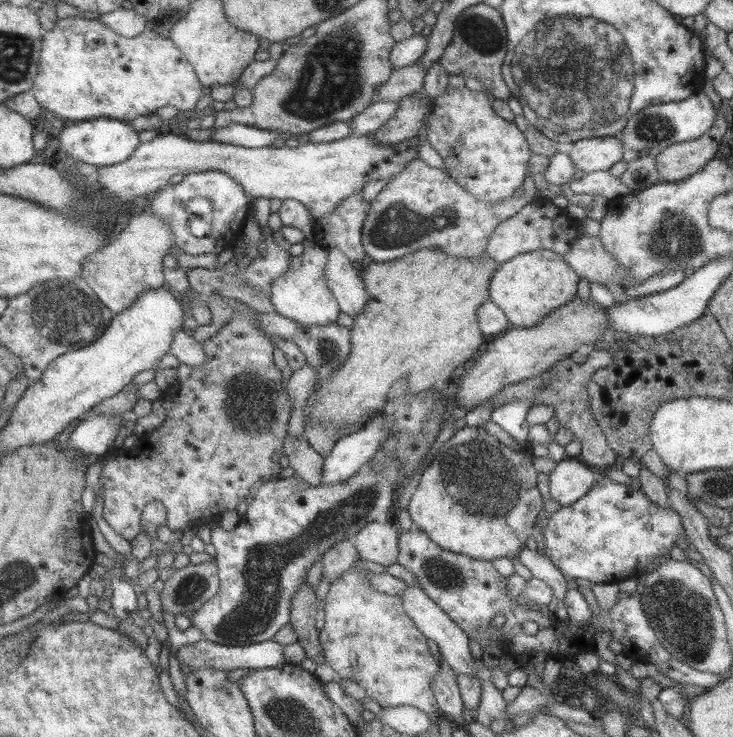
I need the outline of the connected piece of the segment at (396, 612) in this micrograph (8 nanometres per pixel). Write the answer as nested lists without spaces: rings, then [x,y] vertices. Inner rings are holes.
[[[364,570],[342,572],[333,582],[324,598],[324,624],[319,631],[325,664],[331,666],[337,679],[347,679],[365,690],[369,699],[380,707],[411,706],[425,715],[434,717],[440,713],[434,700],[432,681],[439,673],[440,662],[435,660],[427,646],[427,639],[415,627],[411,617],[405,613],[399,595],[388,595],[375,591]]]

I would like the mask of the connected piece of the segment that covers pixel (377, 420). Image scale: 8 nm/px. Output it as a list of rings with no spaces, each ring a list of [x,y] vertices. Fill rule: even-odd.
[[[381,413],[372,414],[355,432],[339,436],[329,455],[323,457],[319,484],[338,483],[357,473],[386,440],[391,421]]]

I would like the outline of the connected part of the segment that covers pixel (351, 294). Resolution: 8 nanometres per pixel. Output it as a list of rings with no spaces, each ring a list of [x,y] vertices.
[[[329,249],[323,278],[341,313],[357,317],[365,307],[367,292],[362,274],[353,268],[347,257],[336,249]]]

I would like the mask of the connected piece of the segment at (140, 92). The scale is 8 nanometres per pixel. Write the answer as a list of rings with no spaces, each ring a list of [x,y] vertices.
[[[78,17],[57,18],[52,29],[45,31],[38,71],[30,88],[37,104],[64,120],[89,120],[91,118],[113,118],[131,121],[137,116],[153,114],[161,106],[173,106],[177,110],[193,110],[202,96],[202,84],[197,80],[187,58],[169,38],[155,32],[141,32],[133,38],[115,34],[98,19]]]

